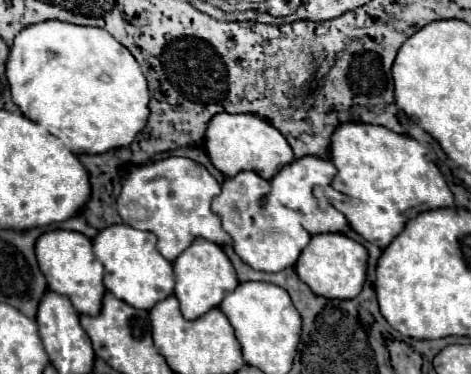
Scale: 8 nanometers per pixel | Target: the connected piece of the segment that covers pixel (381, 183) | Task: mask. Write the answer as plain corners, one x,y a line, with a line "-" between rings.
367,123
339,125
331,137
331,161
339,171
331,183
333,189
351,199
335,203
335,207
347,217
353,231
379,249
385,249
405,229
405,223
419,213
455,205
453,193
431,161
427,147
385,127

